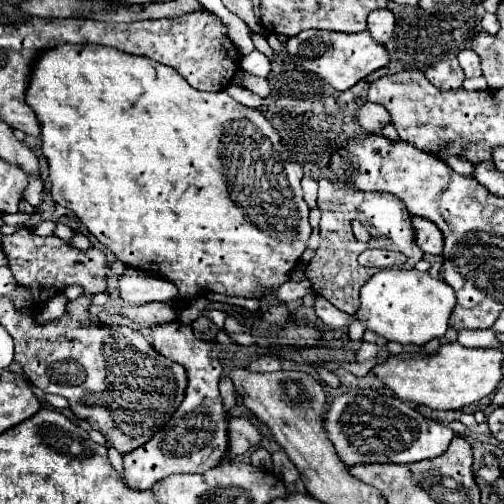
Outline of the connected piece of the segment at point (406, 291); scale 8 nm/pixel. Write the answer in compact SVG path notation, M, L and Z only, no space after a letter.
M382 269L361 287L360 309L354 315L338 310L320 295L315 296L313 308L319 321L328 330L350 325L352 321L360 321L370 331L382 335L388 341L398 341L402 345L424 345L434 337L444 337L454 303L454 289L442 279L434 279L430 273L422 273L418 269Z

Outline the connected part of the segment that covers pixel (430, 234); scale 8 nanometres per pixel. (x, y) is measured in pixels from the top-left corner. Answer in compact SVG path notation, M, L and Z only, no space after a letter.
M412 217L412 227L416 233L416 243L424 253L432 253L432 255L440 255L442 253L442 231L428 219L422 217Z

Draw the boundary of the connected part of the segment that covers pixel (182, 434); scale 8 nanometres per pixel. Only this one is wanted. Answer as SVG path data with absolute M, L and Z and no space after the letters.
M174 319L172 323L160 323L160 327L150 327L150 341L154 345L154 349L158 353L162 353L164 357L180 363L182 367L186 367L188 371L188 389L184 395L184 403L178 407L178 415L174 415L174 419L168 423L166 429L162 429L160 433L156 433L148 443L144 443L142 447L130 451L124 455L124 481L128 487L134 489L152 489L152 485L172 473L202 473L208 471L212 467L216 467L226 449L228 449L228 417L226 411L222 407L222 399L218 393L218 381L222 375L222 363L218 359L218 343L216 341L204 341L198 339L192 331L190 323L182 323L178 319Z

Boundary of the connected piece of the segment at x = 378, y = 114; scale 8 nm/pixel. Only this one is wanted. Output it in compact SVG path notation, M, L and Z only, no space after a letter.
M362 103L358 105L358 109L354 111L356 121L362 129L370 131L370 133L380 133L380 129L390 123L390 115L384 107L378 107L376 103Z

